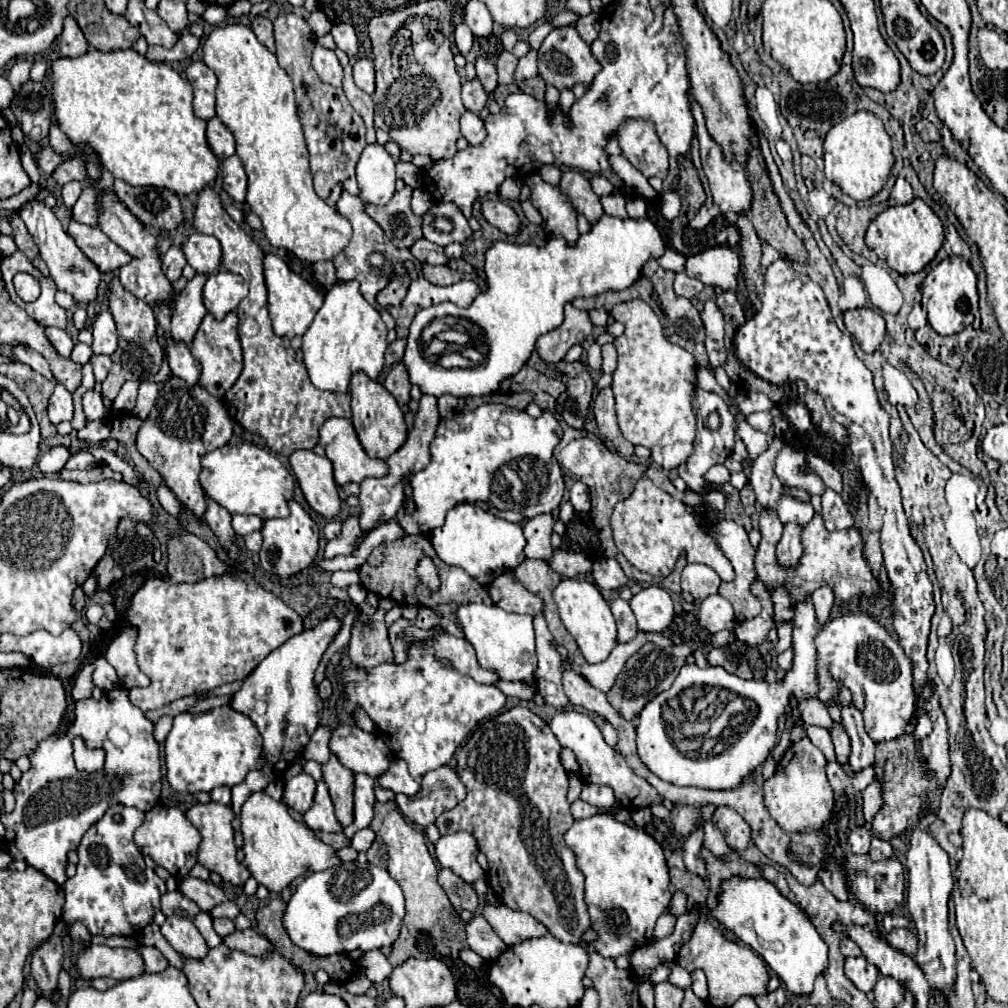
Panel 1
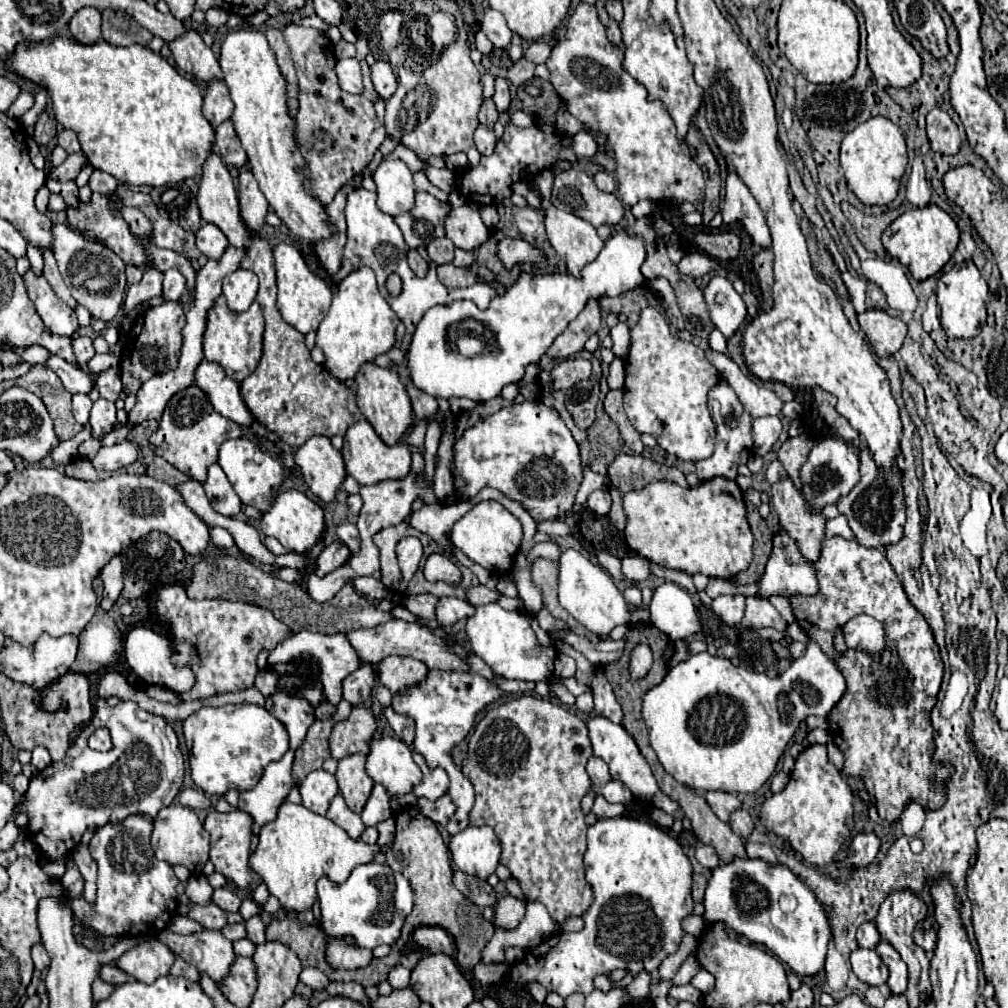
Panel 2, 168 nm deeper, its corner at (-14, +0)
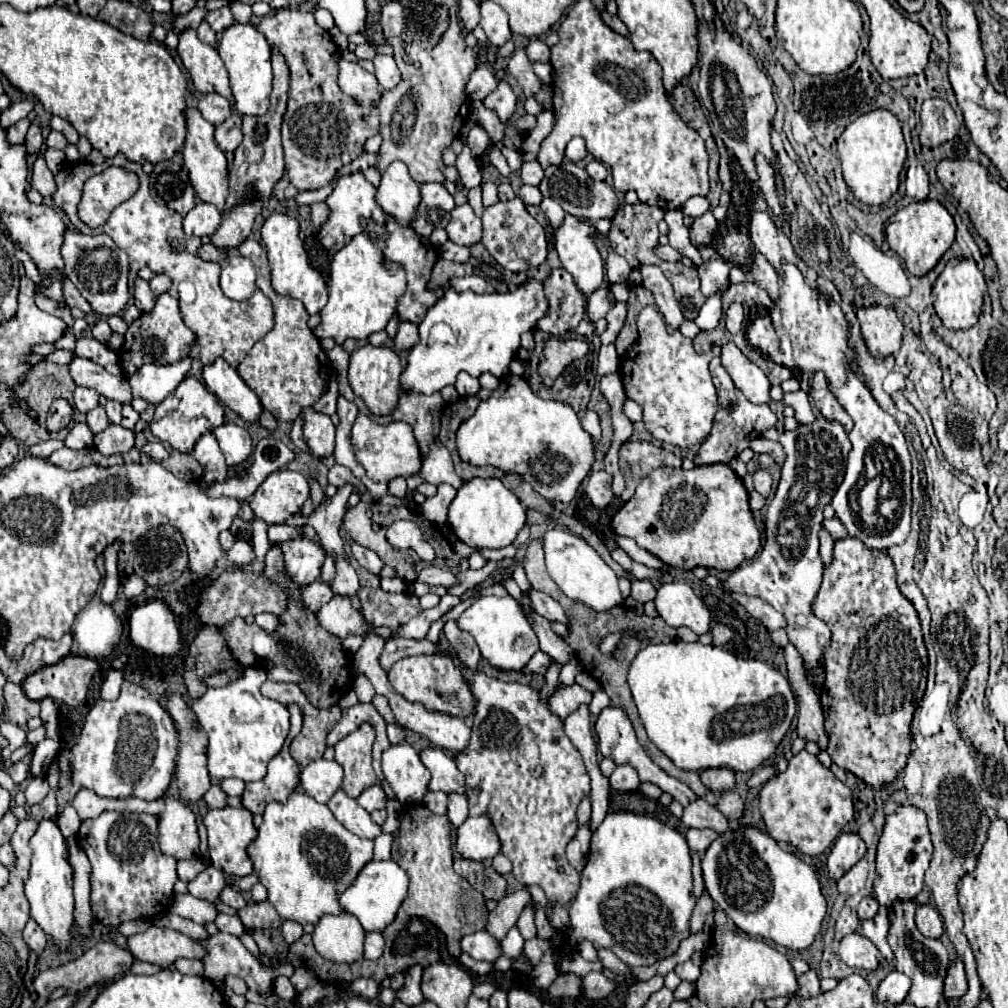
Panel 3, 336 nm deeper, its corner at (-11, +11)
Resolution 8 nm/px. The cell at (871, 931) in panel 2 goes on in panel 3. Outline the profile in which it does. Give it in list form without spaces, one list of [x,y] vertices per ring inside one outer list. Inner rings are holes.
[[[865,896],[857,908],[857,914],[859,914],[859,920],[867,920],[871,916],[875,916],[875,912],[879,910],[879,902],[873,898],[873,896]]]

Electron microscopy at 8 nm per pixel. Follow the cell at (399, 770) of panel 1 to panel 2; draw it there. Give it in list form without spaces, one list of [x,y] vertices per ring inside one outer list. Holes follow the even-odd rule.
[[[414,753],[414,763],[422,769],[422,781],[418,785],[414,785],[412,793],[416,797],[426,797],[430,801],[442,797],[448,791],[448,775],[442,769],[428,769],[422,755]]]

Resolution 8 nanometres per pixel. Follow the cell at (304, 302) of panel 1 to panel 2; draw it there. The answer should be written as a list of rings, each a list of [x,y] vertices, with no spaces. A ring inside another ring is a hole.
[[[280,243],[274,247],[274,261],[276,261],[276,279],[278,279],[278,309],[282,319],[296,327],[302,335],[316,331],[320,321],[326,317],[326,311],[332,303],[330,287],[316,275],[310,273],[308,265],[304,263],[302,255],[294,245]]]

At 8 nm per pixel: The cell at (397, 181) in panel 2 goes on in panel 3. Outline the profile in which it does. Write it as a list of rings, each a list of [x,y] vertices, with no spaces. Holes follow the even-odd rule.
[[[403,162],[389,164],[381,176],[381,186],[377,188],[377,204],[401,226],[411,226],[411,222],[417,218],[421,192],[419,184],[409,176]]]

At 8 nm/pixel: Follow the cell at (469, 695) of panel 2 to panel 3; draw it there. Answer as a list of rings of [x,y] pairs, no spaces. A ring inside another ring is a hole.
[[[449,794],[447,816],[453,826],[461,826],[467,818],[467,798],[465,794]]]

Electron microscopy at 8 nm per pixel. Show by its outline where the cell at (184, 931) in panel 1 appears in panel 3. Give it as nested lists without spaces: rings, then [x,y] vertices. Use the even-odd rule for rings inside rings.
[[[219,932],[201,944],[209,950],[209,956],[203,960],[205,978],[223,980],[227,974],[233,974],[243,978],[249,990],[261,996],[273,994],[273,980],[277,976],[275,970],[263,968],[237,936]]]

